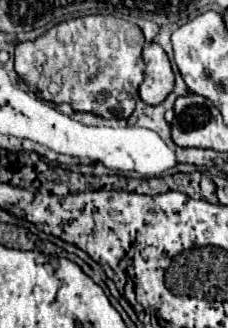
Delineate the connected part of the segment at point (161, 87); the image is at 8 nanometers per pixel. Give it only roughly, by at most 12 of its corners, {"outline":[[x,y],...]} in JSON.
{"outline":[[160,44],[144,46],[140,98],[160,104],[174,88],[174,72]]}

